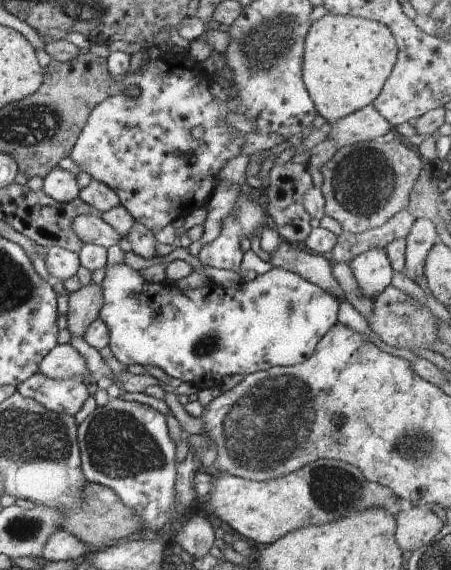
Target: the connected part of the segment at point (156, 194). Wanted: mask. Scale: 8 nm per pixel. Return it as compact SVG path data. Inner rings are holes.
M165 52L161 59L150 59L143 69L133 71L133 73L126 73L125 77L123 77L119 94L109 96L105 101L102 101L93 108L87 123L84 123L83 131L80 131L79 137L74 142L71 151L69 151L68 156L73 159L75 165L79 167L80 172L87 171L87 173L92 176L93 180L100 181L107 185L107 187L113 189L113 191L117 193L117 197L119 197L120 204L127 209L134 221L143 223L147 229L151 229L153 232L163 229L163 227L171 224L175 219L184 219L194 209L207 207L213 189L219 184L221 167L223 167L229 159L238 156L241 147L245 145L245 136L239 135L236 128L223 121L227 113L225 104L211 93L211 80L212 78L201 68L201 64L187 56L187 52L179 54L169 54ZM134 85L139 88L139 96L129 96L125 92L127 87Z

